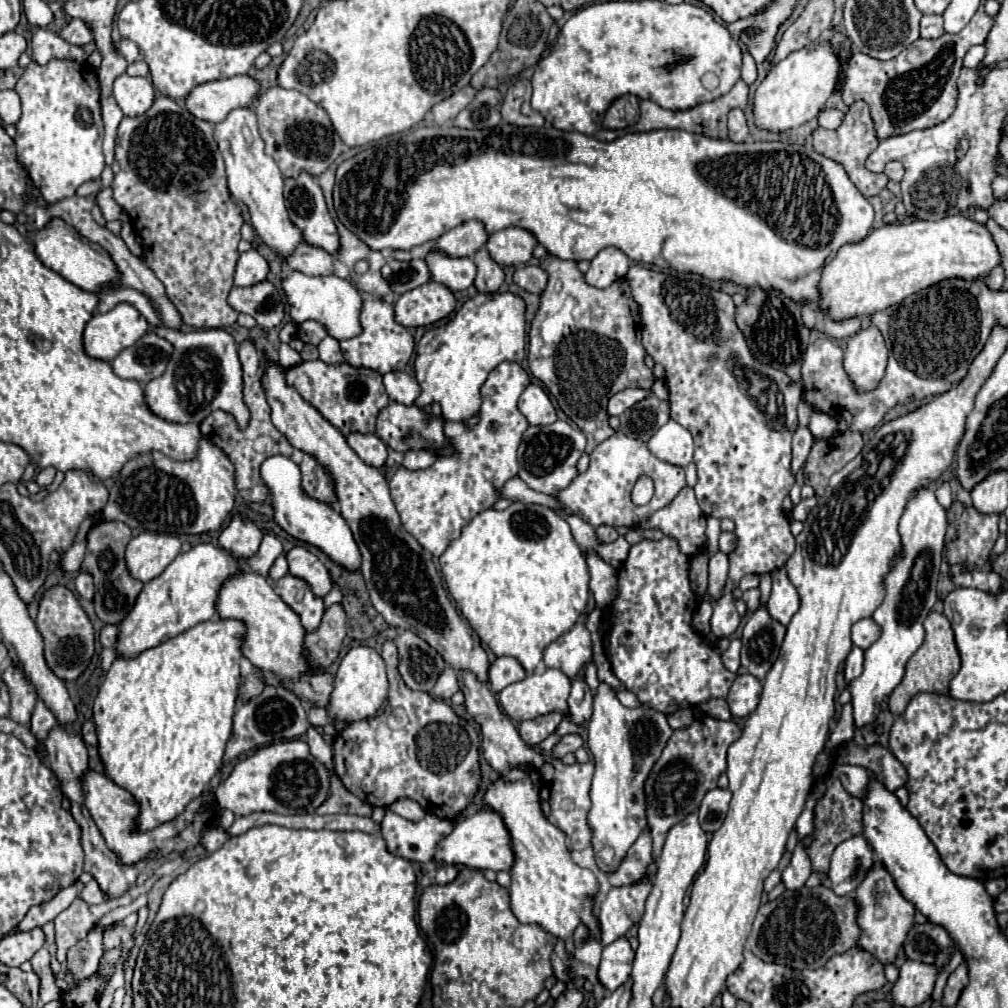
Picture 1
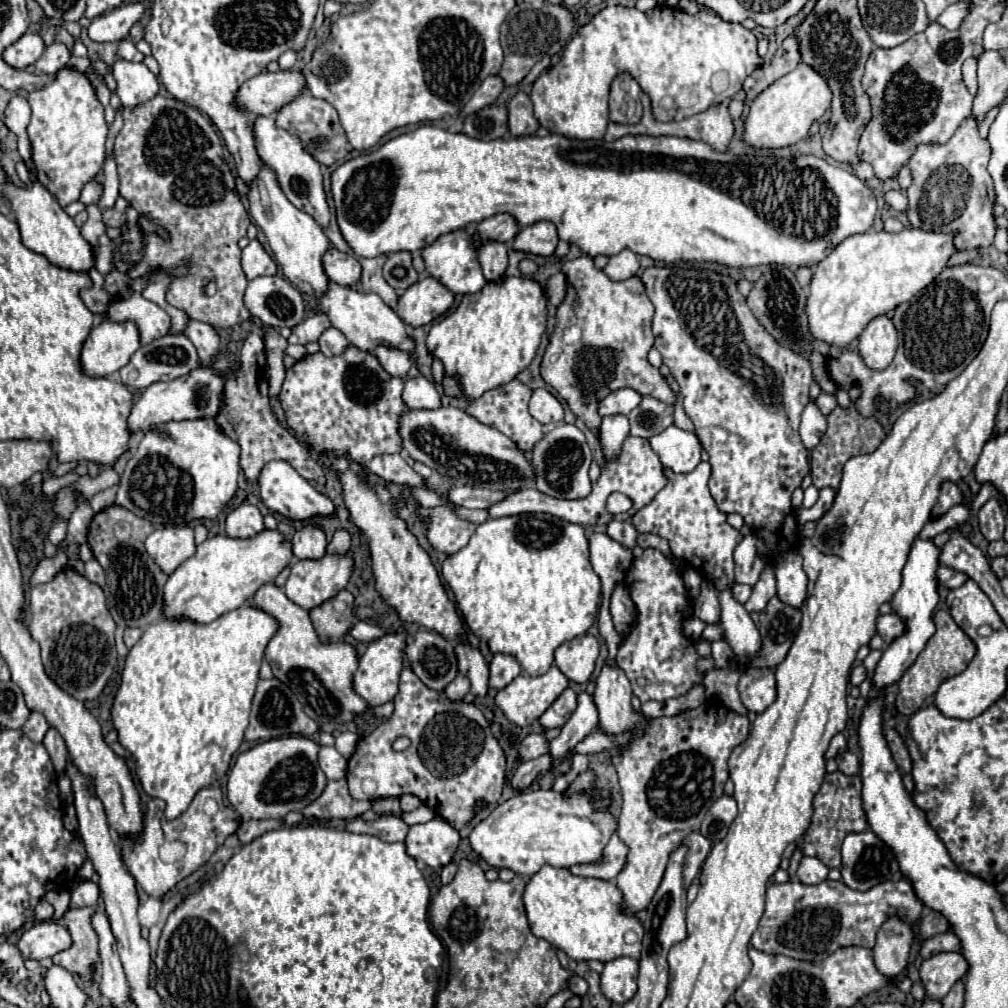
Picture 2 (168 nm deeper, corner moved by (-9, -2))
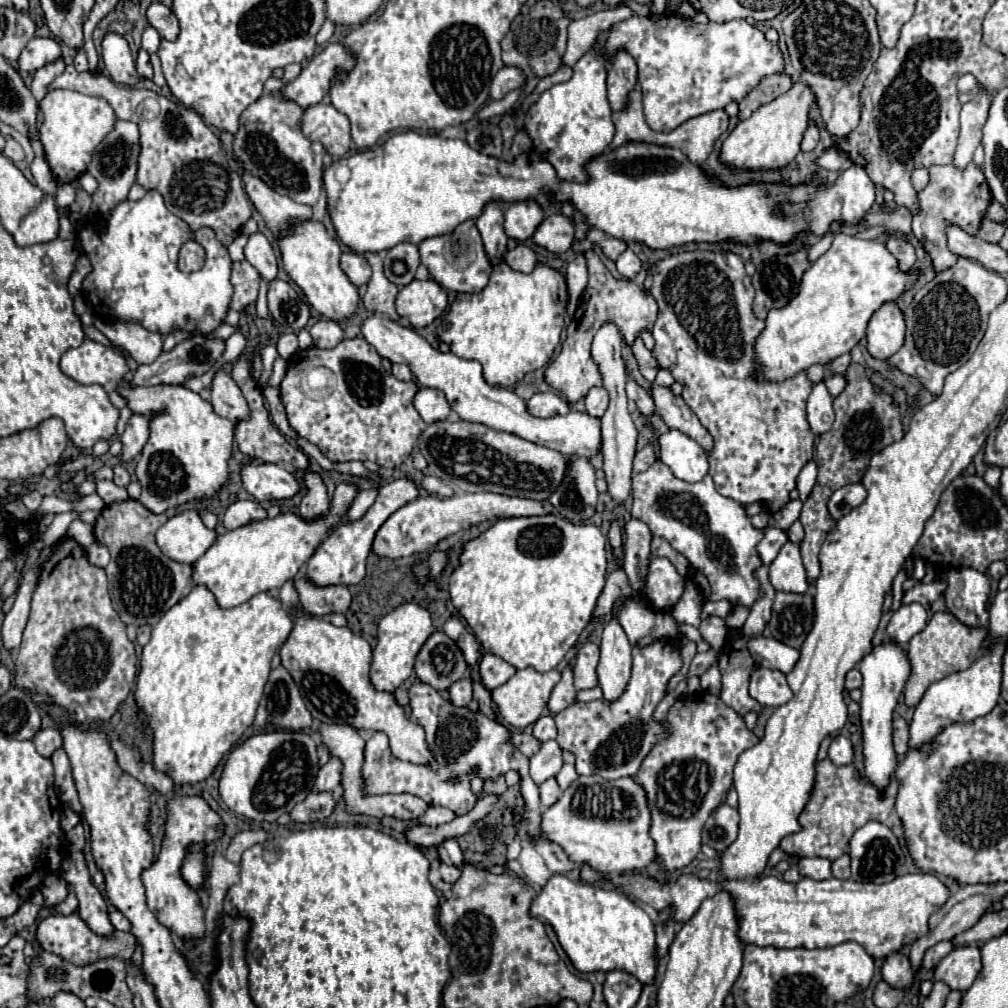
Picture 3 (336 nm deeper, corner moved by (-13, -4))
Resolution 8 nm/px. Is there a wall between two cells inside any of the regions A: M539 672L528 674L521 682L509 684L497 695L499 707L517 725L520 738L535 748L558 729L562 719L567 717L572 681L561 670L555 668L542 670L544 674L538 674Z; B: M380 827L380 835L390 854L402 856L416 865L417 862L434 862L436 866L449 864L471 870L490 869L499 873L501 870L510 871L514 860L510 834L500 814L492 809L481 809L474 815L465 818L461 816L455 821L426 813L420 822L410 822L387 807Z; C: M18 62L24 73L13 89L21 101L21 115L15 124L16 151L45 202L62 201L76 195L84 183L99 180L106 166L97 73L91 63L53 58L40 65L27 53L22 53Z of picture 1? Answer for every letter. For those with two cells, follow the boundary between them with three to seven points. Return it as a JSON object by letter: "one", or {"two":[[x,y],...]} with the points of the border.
{"A":{"two":[[564,717],[558,711],[550,711],[532,719],[519,721],[516,724]]},"B":{"two":[[453,821],[451,830],[436,845],[433,861]]},"C":"one"}

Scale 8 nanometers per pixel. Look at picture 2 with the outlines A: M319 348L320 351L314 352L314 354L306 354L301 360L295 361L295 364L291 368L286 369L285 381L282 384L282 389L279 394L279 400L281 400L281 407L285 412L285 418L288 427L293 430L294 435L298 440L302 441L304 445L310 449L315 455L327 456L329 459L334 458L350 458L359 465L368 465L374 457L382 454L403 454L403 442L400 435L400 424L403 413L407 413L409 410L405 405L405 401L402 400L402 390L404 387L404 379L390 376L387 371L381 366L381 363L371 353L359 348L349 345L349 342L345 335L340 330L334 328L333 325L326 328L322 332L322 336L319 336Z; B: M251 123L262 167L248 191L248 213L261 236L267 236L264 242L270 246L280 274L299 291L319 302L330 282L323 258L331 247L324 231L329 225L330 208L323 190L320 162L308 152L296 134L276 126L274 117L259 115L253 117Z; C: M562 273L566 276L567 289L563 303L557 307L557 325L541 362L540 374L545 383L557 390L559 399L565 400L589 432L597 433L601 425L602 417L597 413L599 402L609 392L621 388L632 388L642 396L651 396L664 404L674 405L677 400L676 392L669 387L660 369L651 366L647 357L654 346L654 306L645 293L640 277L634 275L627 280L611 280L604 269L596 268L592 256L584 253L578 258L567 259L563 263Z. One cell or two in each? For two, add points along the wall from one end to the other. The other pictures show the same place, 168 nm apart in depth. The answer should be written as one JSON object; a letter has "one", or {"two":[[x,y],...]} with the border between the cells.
{"A":{"two":[[350,345],[337,355],[327,356],[320,350]]},"B":{"two":[[262,165],[266,165],[274,173],[282,193],[296,207],[306,211],[324,228]]},"C":"one"}

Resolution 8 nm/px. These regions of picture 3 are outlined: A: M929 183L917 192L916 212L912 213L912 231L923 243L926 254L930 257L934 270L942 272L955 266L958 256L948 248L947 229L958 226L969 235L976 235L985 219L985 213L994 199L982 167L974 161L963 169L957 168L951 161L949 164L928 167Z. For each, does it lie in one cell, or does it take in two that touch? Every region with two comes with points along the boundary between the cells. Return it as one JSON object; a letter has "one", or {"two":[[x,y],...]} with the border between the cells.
{"A":"one"}

